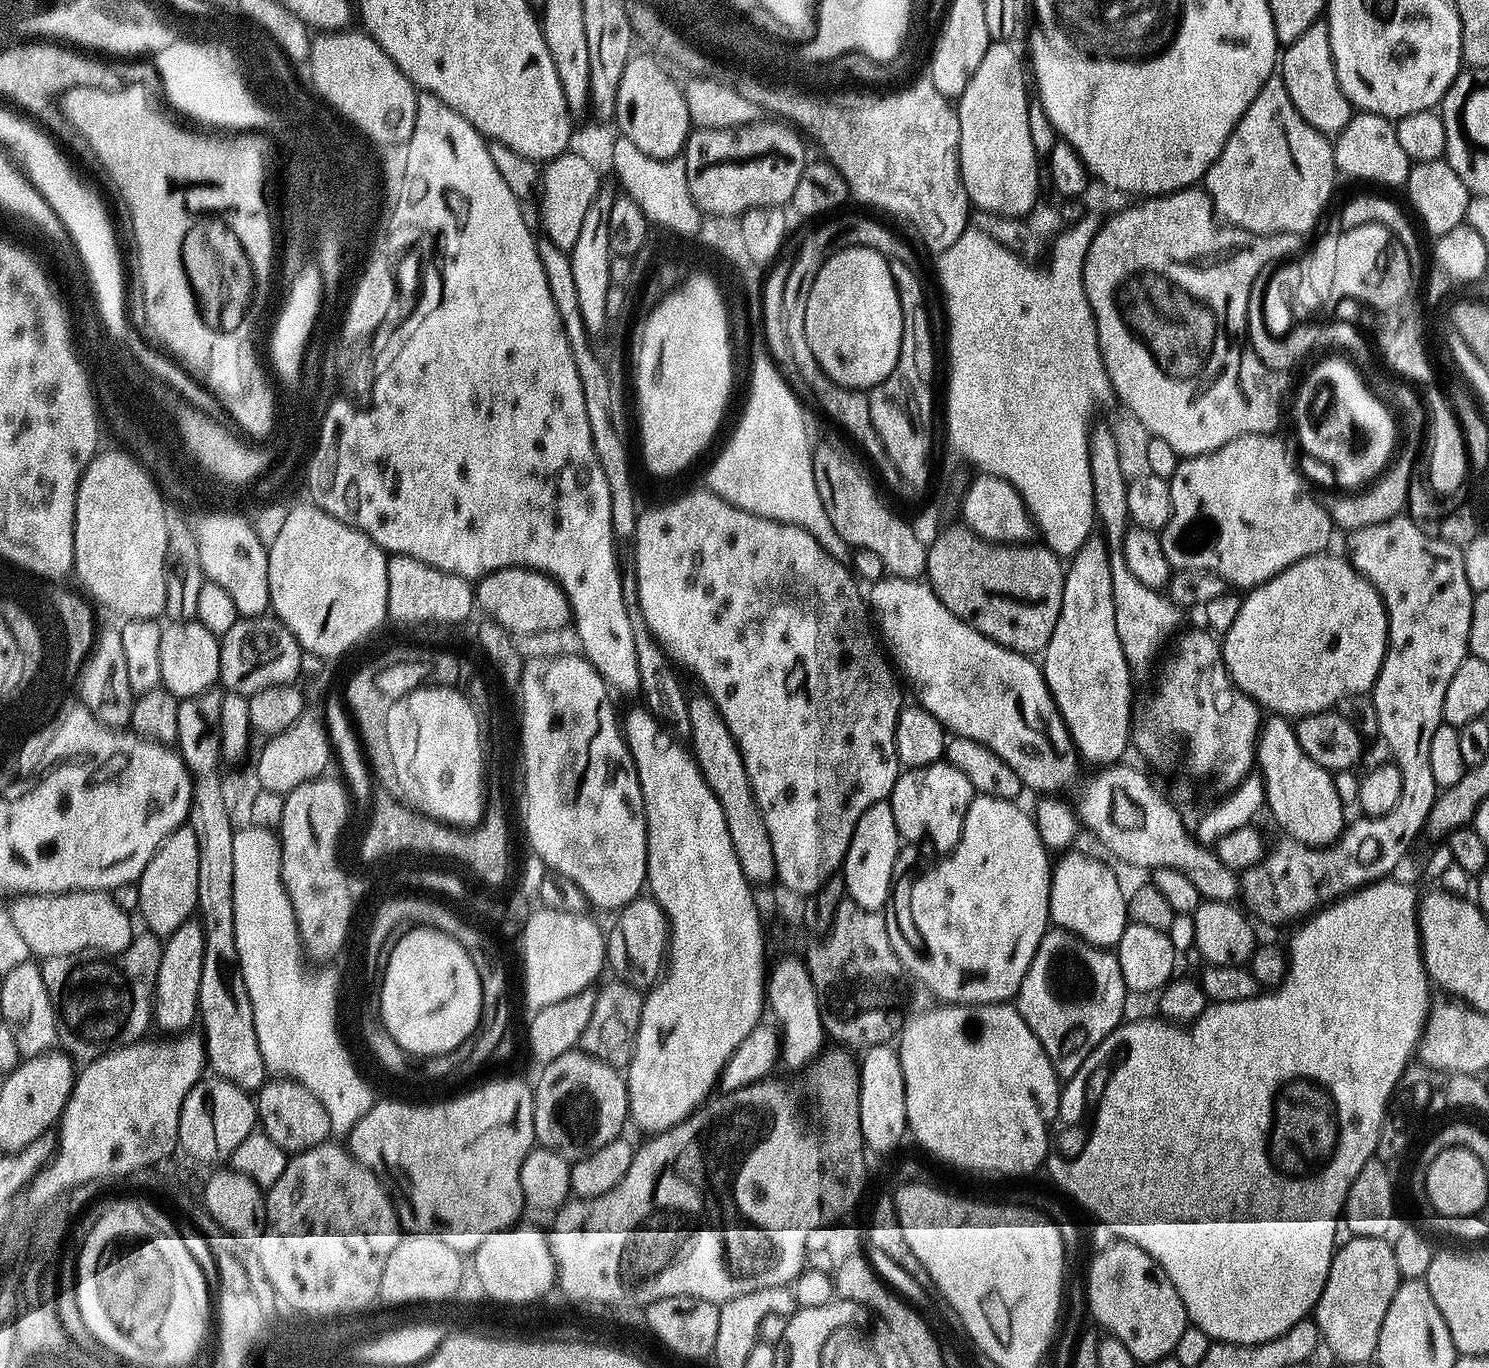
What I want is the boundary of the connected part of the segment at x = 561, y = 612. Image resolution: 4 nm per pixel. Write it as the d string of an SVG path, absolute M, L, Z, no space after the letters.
M503 568L483 576L475 585L474 600L489 621L496 621L505 632L516 638L562 630L569 627L572 620L572 607L559 584L552 577L531 568Z

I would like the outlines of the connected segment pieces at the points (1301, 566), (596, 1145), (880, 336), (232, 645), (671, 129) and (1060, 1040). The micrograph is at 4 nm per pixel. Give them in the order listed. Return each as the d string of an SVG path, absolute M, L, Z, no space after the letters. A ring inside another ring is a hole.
M1321 554L1319 556L1307 556L1298 562L1294 562L1286 570L1282 570L1274 578L1270 578L1264 584L1260 584L1251 589L1241 599L1238 618L1234 618L1234 626L1230 626L1228 632L1222 636L1222 651L1224 654L1224 664L1228 668L1229 674L1234 681L1249 698L1256 701L1261 709L1270 711L1280 718L1299 718L1302 716L1313 716L1319 712L1326 712L1335 709L1336 703L1343 696L1363 696L1371 693L1372 687L1376 685L1376 679L1380 673L1380 667L1386 654L1388 645L1388 615L1384 609L1384 603L1379 594L1374 590L1374 586L1356 571L1343 555L1328 556Z
M573 1050L554 1058L539 1069L540 1077L534 1080L534 1130L537 1141L543 1147L563 1156L569 1162L575 1162L594 1154L594 1150L602 1150L606 1142L617 1139L629 1123L628 1114L628 1082L621 1069L602 1062L583 1050Z
M843 248L833 252L832 256L818 270L814 280L813 289L810 291L809 302L806 305L805 314L805 336L813 358L821 366L821 370L827 374L835 383L850 389L869 390L876 384L882 383L894 370L895 363L900 358L900 347L902 346L902 306L898 306L898 290L894 286L894 278L890 274L890 260L882 253L875 252L872 248Z
M275 615L237 618L234 626L219 637L220 679L223 691L234 696L250 697L270 686L293 683L301 675L302 649L294 634Z
M633 54L626 62L616 87L616 115L614 124L620 127L619 135L638 146L650 158L666 160L679 157L693 127L686 106L683 87L672 81L672 76L651 55Z
M1052 926L1044 933L1042 942L1038 942L1038 950L1026 970L1026 978L1022 978L1022 986L1014 997L1014 1005L1045 1052L1054 1058L1056 1075L1065 1078L1072 1075L1075 1077L1085 1067L1084 1059L1091 1052L1093 1055L1106 1038L1119 1029L1125 1019L1124 996L1126 989L1115 951L1095 948L1081 936Z

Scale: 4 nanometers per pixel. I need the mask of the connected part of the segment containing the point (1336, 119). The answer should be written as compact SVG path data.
M1323 19L1313 22L1310 30L1302 34L1302 38L1283 49L1278 60L1278 74L1284 79L1286 94L1290 94L1294 110L1298 110L1298 114L1302 114L1304 121L1314 126L1314 130L1332 138L1343 131L1352 120L1354 109L1346 94L1342 94L1342 86L1336 77L1336 67L1330 50L1330 34Z

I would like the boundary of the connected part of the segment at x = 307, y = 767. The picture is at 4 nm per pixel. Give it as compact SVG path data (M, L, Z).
M305 714L294 724L292 728L288 728L280 735L269 737L265 741L266 746L263 748L257 766L254 766L254 773L259 779L262 789L272 791L280 795L288 795L297 788L298 785L304 784L306 781L317 779L327 771L327 764L332 760L332 747L328 739L327 731L321 722L321 719Z

